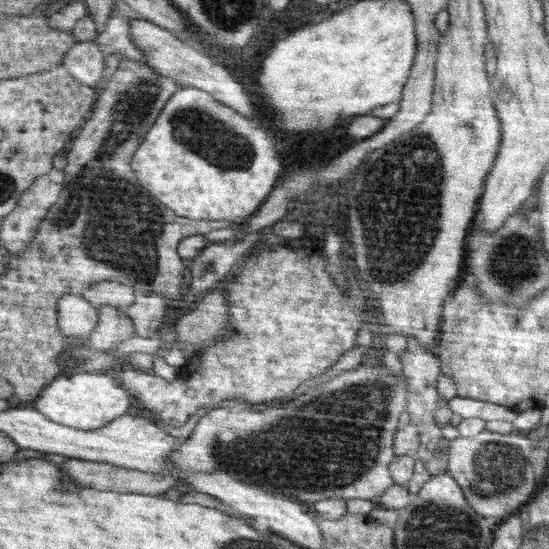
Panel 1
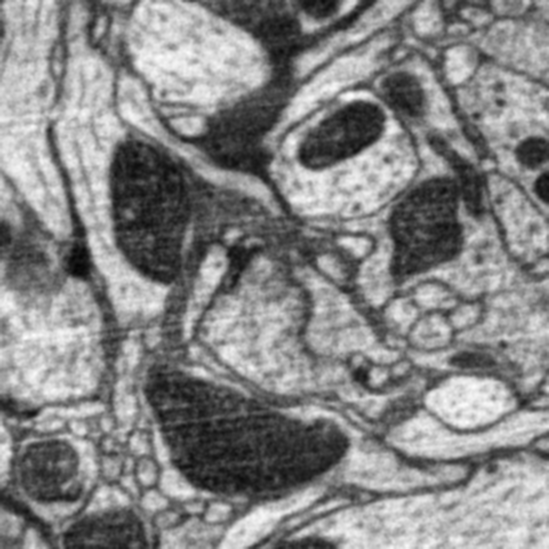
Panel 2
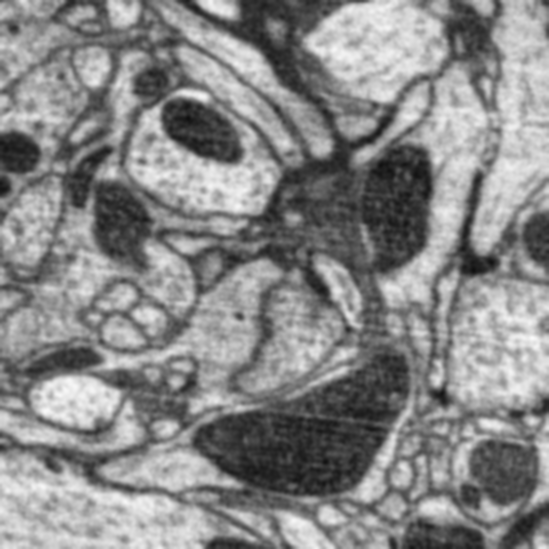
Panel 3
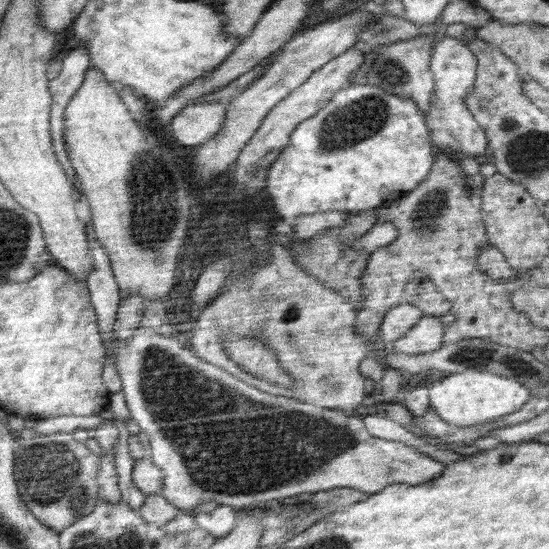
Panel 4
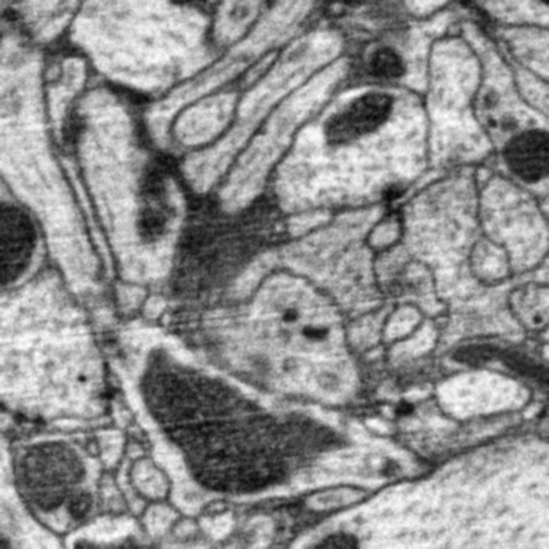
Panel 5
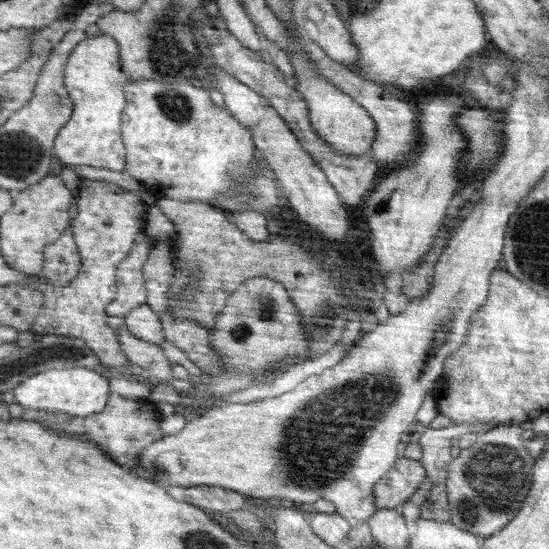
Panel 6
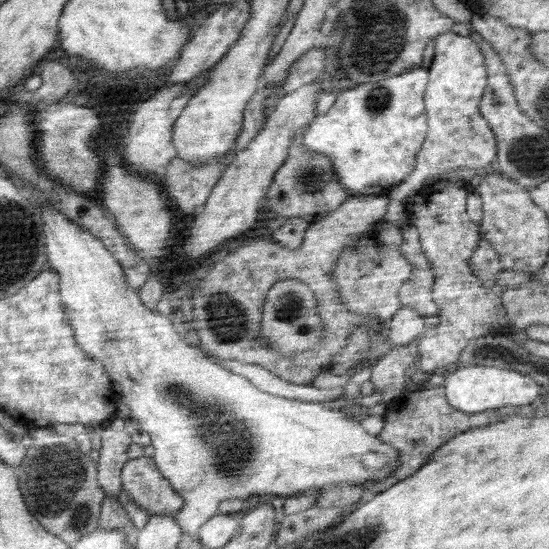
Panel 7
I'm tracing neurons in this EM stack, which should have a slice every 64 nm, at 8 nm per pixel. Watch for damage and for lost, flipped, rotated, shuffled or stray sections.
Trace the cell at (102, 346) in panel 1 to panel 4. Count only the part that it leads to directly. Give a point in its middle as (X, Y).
(427, 336)

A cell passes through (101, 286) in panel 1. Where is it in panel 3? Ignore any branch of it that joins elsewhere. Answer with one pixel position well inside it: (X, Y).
(119, 297)

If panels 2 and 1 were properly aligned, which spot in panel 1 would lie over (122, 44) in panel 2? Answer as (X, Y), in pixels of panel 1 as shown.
(426, 44)

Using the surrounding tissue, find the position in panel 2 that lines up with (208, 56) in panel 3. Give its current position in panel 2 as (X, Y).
(340, 56)

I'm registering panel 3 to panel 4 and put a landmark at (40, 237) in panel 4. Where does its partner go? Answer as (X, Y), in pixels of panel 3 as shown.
(508, 237)

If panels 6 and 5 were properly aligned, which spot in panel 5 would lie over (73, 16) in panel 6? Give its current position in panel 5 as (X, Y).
(475, 16)

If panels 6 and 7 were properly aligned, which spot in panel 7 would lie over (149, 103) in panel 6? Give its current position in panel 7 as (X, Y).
(399, 103)

